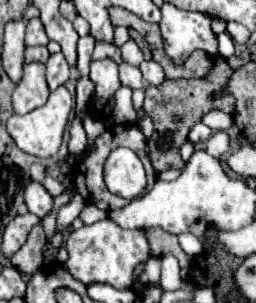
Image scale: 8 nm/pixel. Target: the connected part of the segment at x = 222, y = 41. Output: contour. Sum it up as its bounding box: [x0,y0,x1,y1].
[218,32,234,58]

